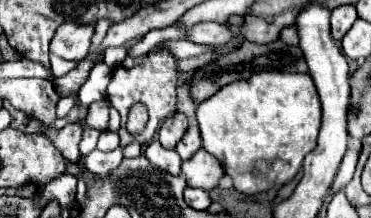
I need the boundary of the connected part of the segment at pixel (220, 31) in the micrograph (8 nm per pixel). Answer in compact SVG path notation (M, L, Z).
M200 23L192 27L190 39L202 45L224 45L230 39L234 39L234 33L222 23Z

